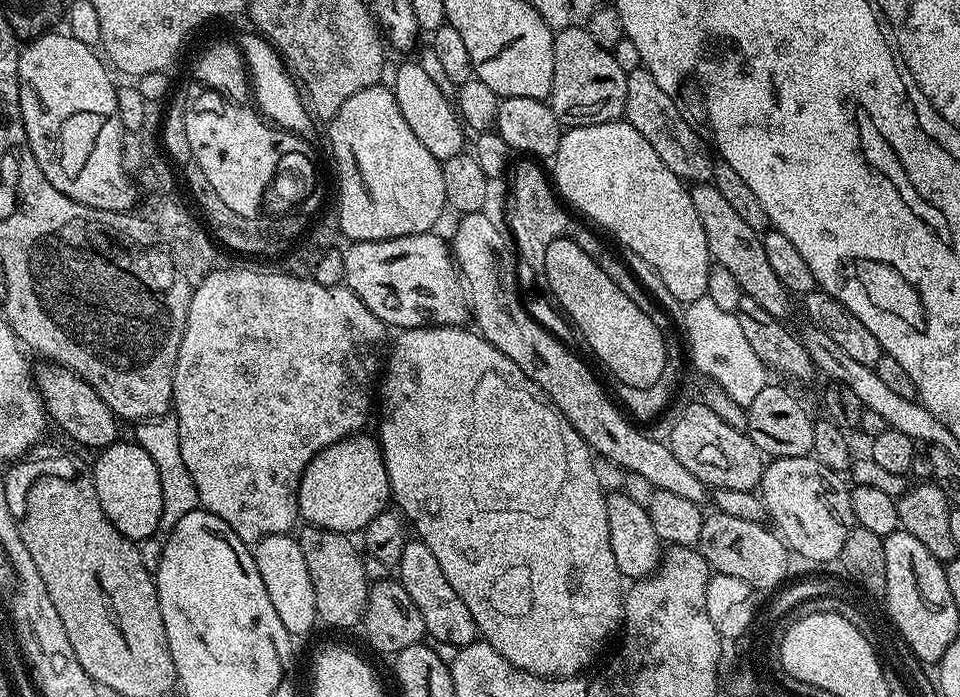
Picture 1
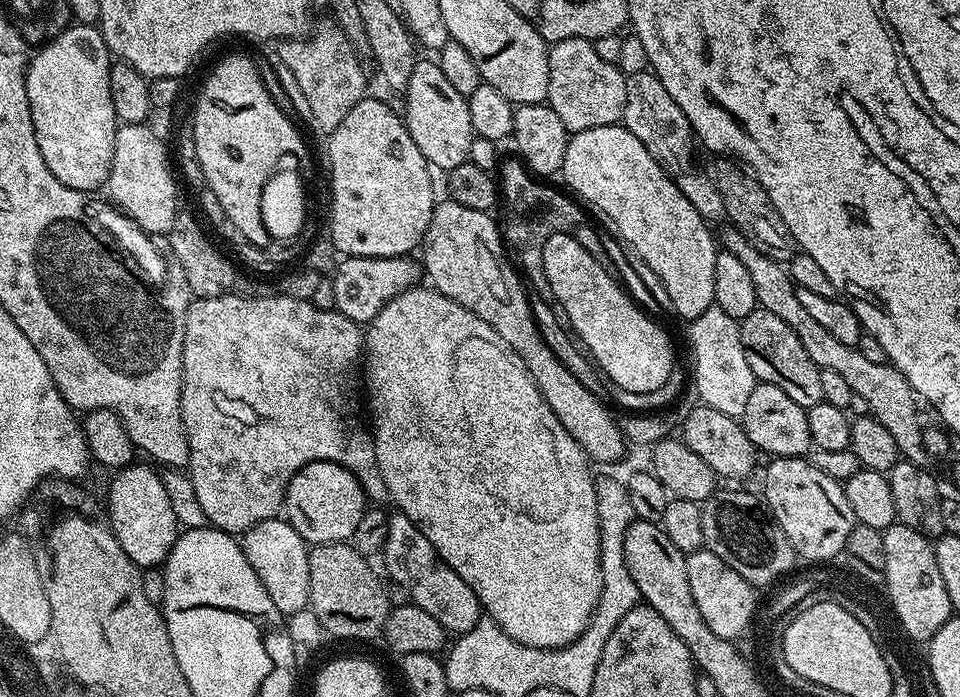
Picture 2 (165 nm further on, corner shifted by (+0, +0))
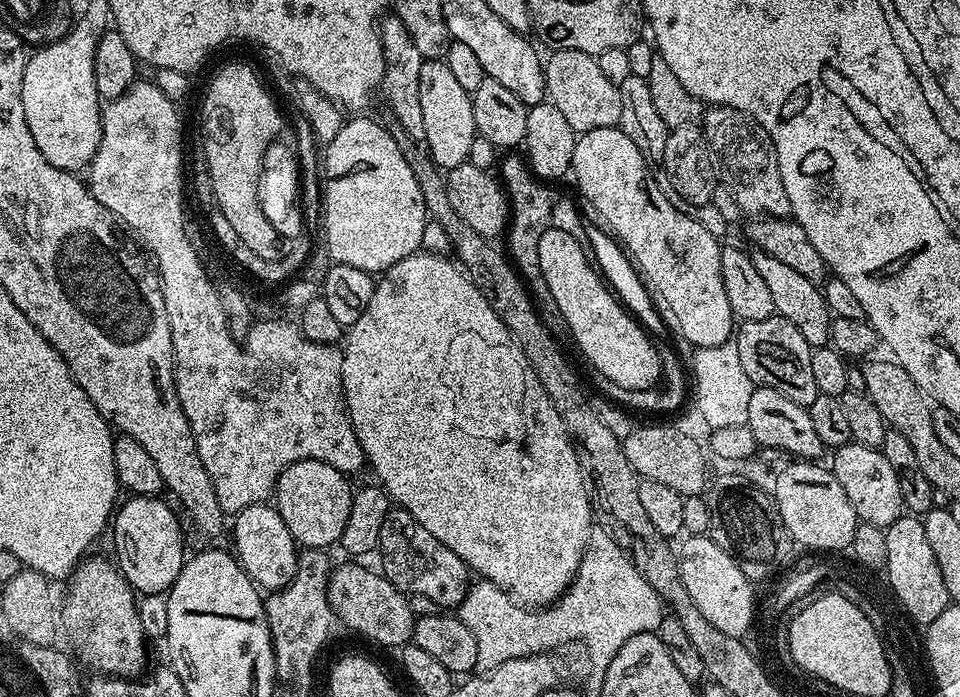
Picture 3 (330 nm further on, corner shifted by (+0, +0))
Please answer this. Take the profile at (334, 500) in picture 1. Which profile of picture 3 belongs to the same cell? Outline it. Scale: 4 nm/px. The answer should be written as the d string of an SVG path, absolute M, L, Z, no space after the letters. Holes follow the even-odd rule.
M303 460L302 462L294 462L286 470L282 470L282 474L276 483L274 493L274 507L278 510L278 514L282 514L282 522L286 522L286 530L290 530L290 534L296 539L297 545L301 549L319 548L321 550L331 549L331 544L335 545L339 541L342 530L346 530L346 518L350 518L350 502L354 491L353 485L348 485L349 477L337 470L334 466L330 466L326 462L318 462L317 460Z

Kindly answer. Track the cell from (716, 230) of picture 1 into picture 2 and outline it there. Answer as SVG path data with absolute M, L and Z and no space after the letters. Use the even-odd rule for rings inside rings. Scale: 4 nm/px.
M728 226L725 229L724 233L719 233L719 243L723 251L742 258L746 270L750 270L750 278L754 278L757 305L770 310L770 314L778 314L778 318L782 318L782 322L786 322L786 326L790 326L790 330L798 334L806 354L814 358L816 365L826 370L835 370L850 385L852 394L858 394L866 401L868 415L882 422L882 426L886 426L886 431L894 438L903 459L912 464L927 465L929 459L926 446L922 446L922 421L920 421L920 412L916 409L918 397L912 391L910 382L906 382L904 375L897 368L893 368L891 363L870 362L861 354L859 347L842 346L842 342L831 336L802 307L802 302L798 302L797 287L792 283L787 267L781 261L772 260L766 254L762 254L762 250L754 247L737 228Z

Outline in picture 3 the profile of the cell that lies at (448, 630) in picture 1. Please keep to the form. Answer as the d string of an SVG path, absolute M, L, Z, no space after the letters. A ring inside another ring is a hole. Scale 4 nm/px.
M401 508L389 509L382 522L378 557L382 560L381 573L404 595L418 594L430 598L442 610L457 609L469 590L470 569L448 546L434 538L412 514Z

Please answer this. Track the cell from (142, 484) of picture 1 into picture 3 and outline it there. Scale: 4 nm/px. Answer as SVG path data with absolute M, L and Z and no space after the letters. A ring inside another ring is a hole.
M135 494L129 495L127 499L125 504L123 501L115 509L110 524L112 544L116 547L115 563L120 573L127 578L128 585L137 593L145 596L167 593L178 578L186 559L180 520L172 513L173 505L163 504L163 499Z

